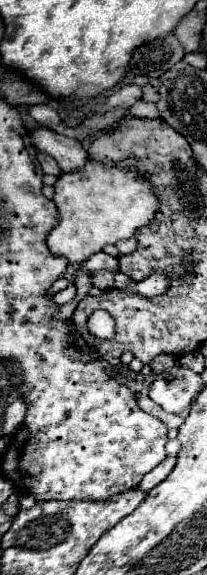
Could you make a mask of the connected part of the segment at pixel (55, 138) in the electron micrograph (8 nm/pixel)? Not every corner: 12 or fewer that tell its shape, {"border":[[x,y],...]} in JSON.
{"border":[[47,127],[29,131],[33,145],[59,163],[61,173],[81,171],[87,151]]}

